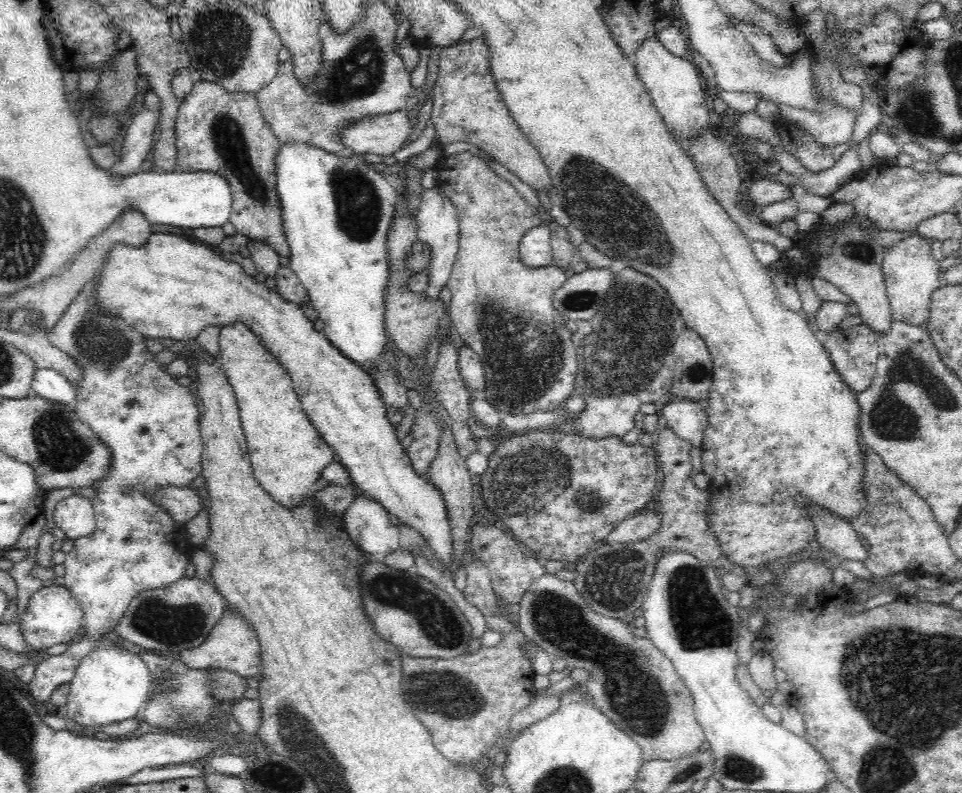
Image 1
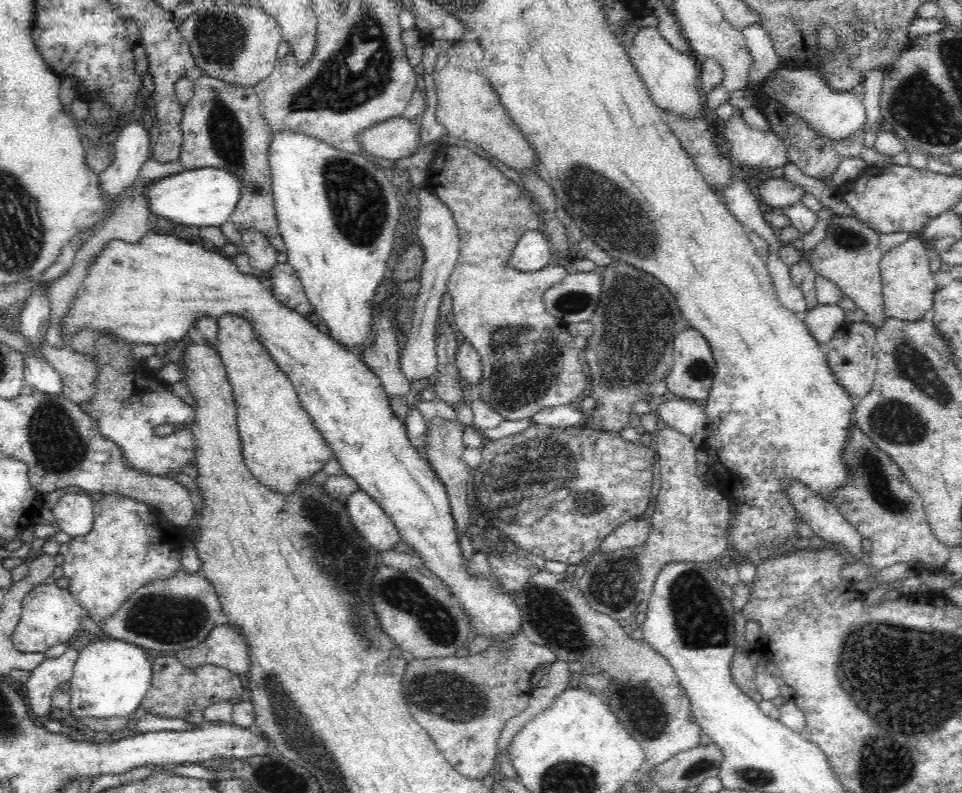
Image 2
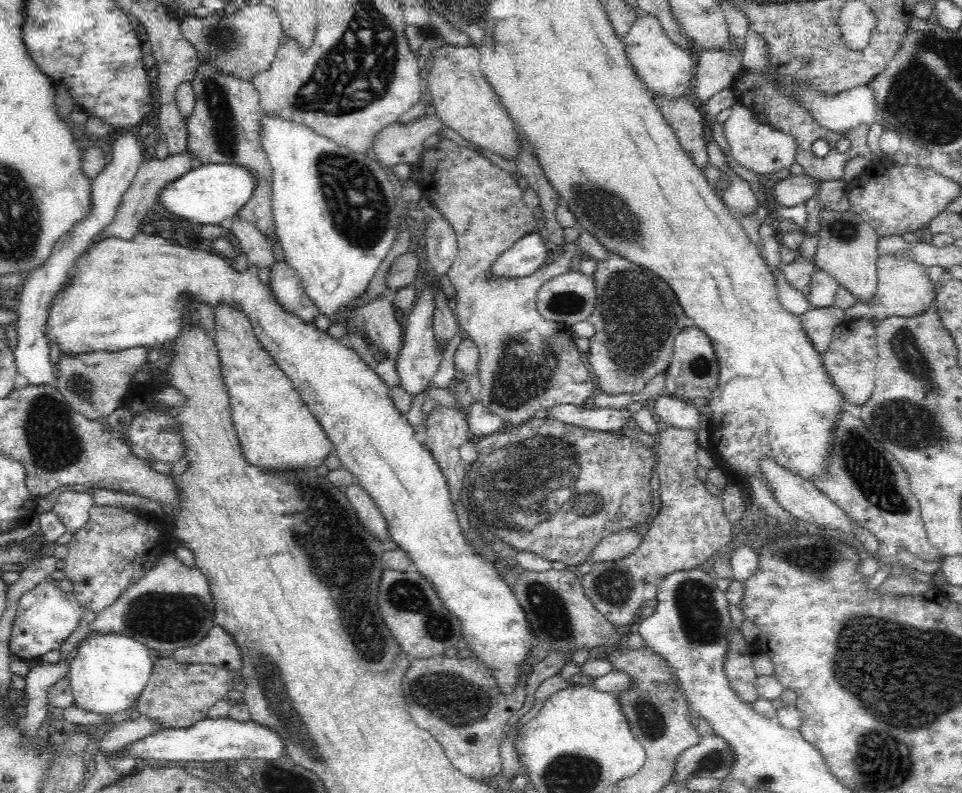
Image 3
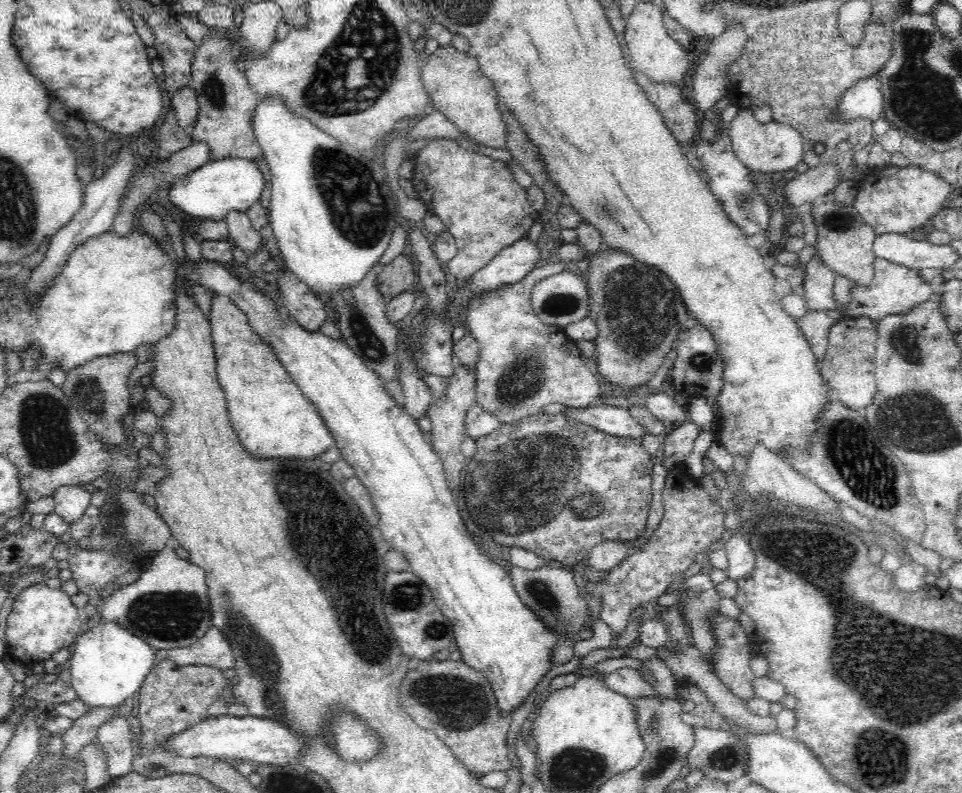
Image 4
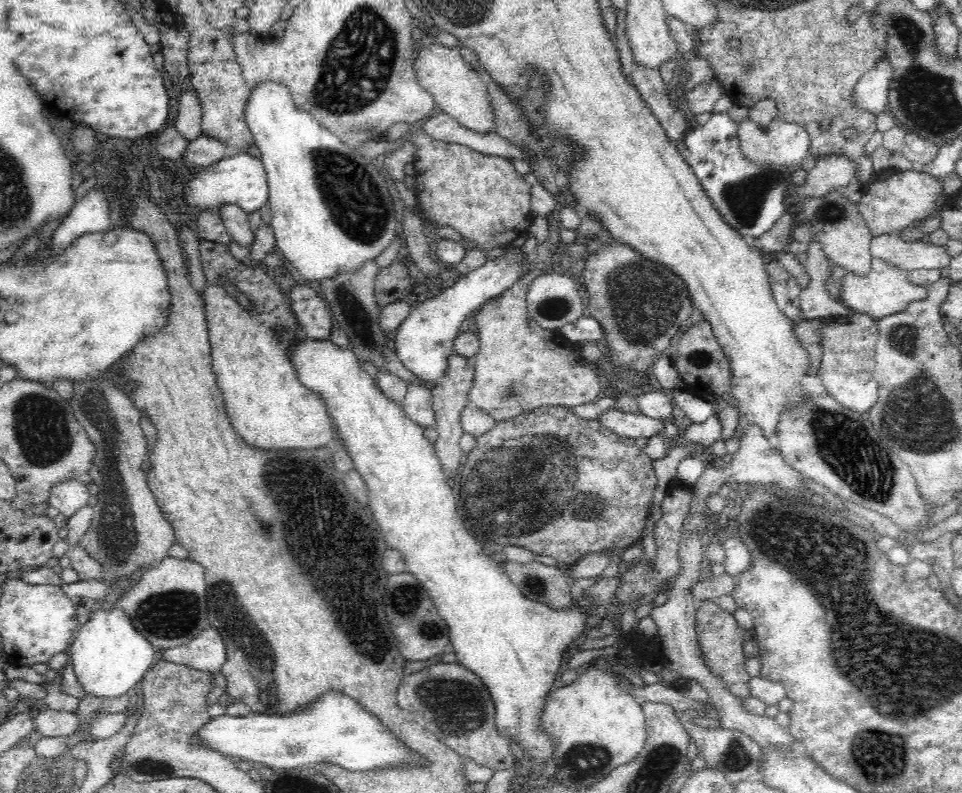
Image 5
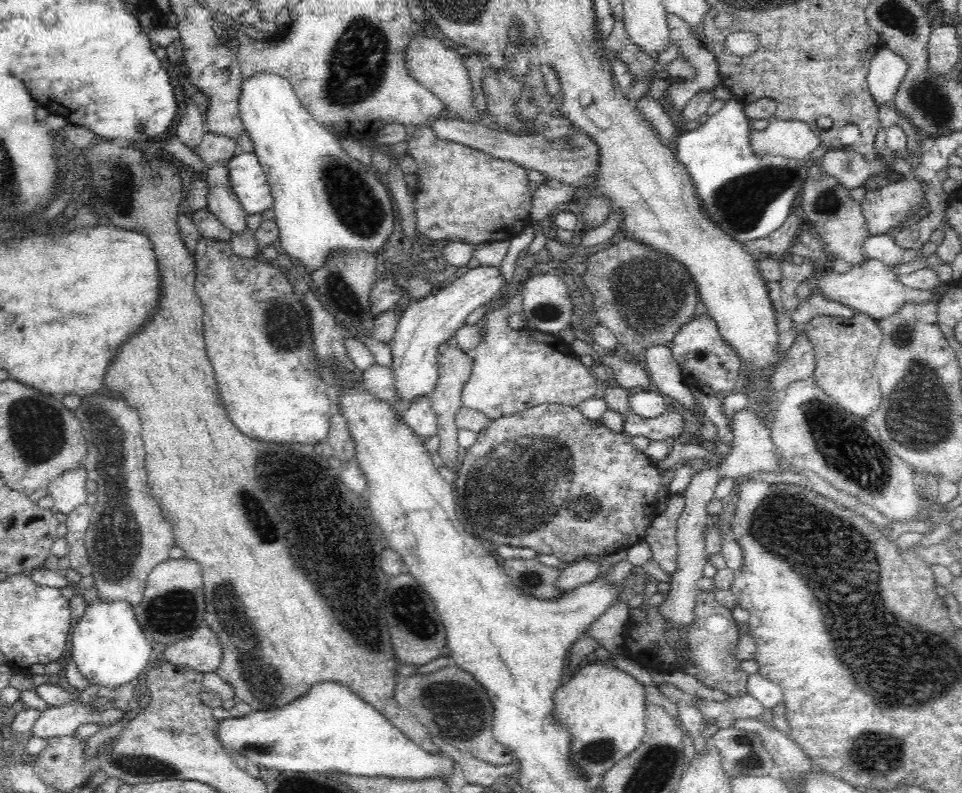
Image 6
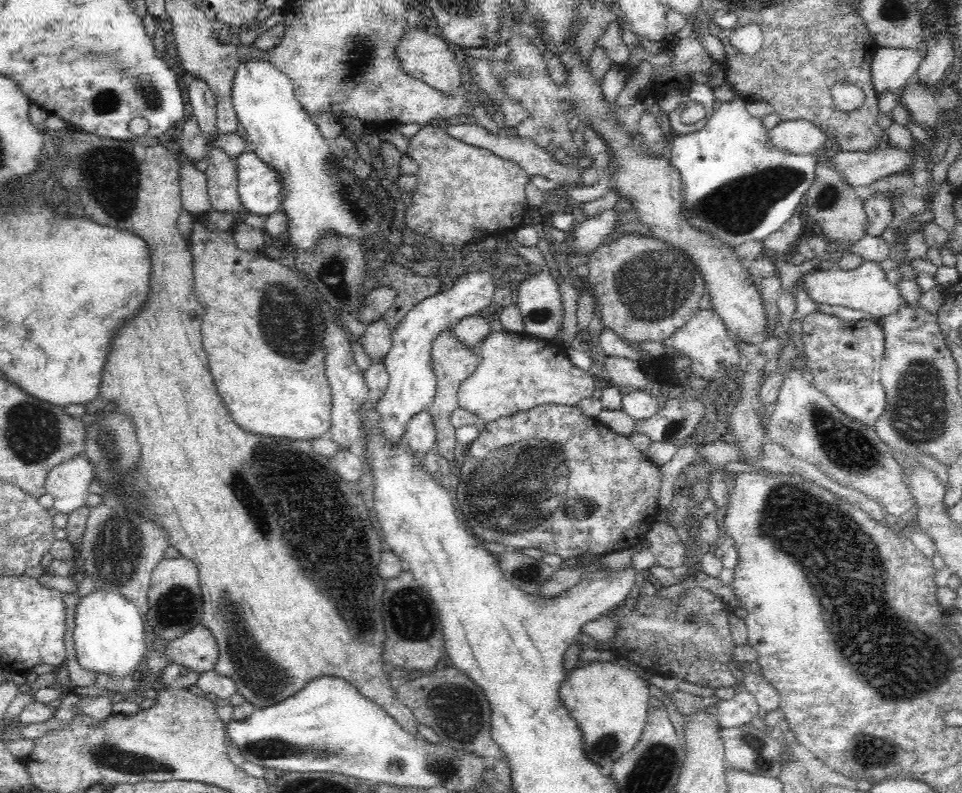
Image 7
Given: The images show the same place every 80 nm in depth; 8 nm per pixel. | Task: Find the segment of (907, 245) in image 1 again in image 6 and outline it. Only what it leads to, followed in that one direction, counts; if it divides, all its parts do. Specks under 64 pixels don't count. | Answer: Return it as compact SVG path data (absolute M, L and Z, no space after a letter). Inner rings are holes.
M868 259L862 266L847 268L842 273L829 268L817 283L819 294L823 294L827 300L837 302L840 306L850 307L879 321L892 316L908 302L922 304L930 300L933 290L907 287L899 281L899 278L900 275L880 260Z

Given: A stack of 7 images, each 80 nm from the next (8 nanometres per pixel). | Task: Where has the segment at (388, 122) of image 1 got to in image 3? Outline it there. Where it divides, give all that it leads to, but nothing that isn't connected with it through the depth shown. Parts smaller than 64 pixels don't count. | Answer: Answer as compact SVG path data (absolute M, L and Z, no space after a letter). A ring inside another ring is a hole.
M433 112L421 115L410 125L393 123L376 134L369 153L385 168L402 163L412 165L421 158L424 140L443 130L443 126Z

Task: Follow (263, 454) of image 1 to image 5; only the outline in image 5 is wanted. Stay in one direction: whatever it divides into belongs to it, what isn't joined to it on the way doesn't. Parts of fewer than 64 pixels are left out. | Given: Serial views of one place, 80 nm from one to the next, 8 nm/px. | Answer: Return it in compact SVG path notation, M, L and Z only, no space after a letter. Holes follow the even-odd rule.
M201 240L199 251L207 281L203 305L207 316L212 366L231 425L244 442L260 450L308 451L325 447L335 437L335 432L323 399L299 381L294 363L291 362L290 348L304 338L305 332L300 332L301 326L295 315L290 312L286 296L282 294L278 284L262 268L258 268L258 265L256 268L242 266L230 253L228 245ZM227 284L232 284L237 290L237 297L232 296L226 289ZM244 297L249 300L246 307L238 301Z

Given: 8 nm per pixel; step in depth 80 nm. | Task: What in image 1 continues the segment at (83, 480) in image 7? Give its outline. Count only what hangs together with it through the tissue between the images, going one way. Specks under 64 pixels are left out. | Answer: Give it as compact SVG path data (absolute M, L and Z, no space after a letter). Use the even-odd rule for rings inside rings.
M74 495L58 502L53 512L53 522L64 531L66 539L83 538L96 529L90 499Z

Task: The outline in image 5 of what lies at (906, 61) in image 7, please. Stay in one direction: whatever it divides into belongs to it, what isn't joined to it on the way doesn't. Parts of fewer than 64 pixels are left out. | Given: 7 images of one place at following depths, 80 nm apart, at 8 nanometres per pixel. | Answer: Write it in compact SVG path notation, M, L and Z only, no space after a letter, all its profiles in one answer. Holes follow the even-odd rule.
M888 58L880 60L876 68L866 72L854 90L854 105L871 111L875 117L886 111L888 84L892 81L891 65Z

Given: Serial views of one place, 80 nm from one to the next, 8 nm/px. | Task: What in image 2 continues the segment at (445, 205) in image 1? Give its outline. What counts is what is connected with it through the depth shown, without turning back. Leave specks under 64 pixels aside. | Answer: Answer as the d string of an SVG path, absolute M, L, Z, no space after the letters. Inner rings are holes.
M421 188L418 198L420 212L417 216L417 235L425 254L425 261L422 272L418 276L421 285L413 304L411 329L400 357L401 371L409 382L433 376L436 370L434 324L442 294L447 291L447 284L459 255L459 230L449 206L445 206L432 191L426 188Z

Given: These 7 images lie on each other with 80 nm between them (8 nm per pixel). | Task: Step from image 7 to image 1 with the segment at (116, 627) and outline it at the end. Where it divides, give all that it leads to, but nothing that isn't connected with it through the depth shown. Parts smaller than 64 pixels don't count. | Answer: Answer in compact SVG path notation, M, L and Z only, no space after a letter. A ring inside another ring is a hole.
M118 646L97 648L81 659L71 684L66 710L68 716L80 726L110 726L135 718L151 696L151 671L138 654L126 652Z

